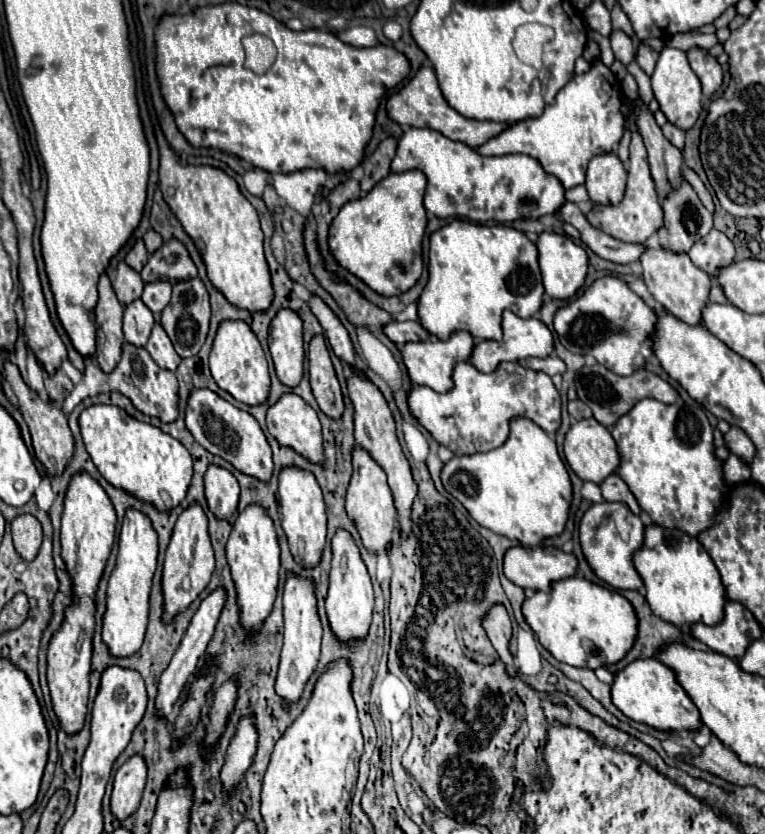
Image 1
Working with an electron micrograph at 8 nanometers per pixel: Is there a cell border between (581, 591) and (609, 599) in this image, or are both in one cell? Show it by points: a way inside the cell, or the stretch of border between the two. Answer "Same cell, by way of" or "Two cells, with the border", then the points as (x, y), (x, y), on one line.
Same cell, by way of (600, 603)

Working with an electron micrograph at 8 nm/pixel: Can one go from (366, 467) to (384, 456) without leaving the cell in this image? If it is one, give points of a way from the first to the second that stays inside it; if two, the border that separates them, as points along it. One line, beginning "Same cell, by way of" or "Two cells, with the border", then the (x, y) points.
Two cells, with the border (356, 443), (366, 448), (367, 452), (370, 452), (373, 460), (383, 468), (387, 475), (389, 488), (391, 489), (395, 508), (398, 512), (399, 534)

